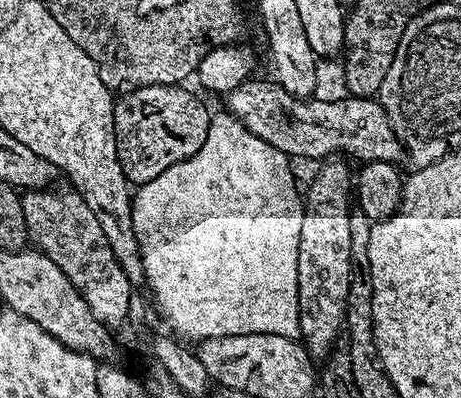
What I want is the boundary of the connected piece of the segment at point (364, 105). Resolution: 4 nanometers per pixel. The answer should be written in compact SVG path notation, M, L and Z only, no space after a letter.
M258 76L251 77L250 81L240 84L225 95L225 109L235 118L239 118L244 124L244 128L248 128L248 132L260 136L260 140L268 140L268 144L272 144L272 148L290 155L291 159L318 158L317 160L326 160L337 155L334 154L337 150L343 150L344 153L359 158L359 163L362 164L367 162L397 163L398 157L400 159L403 157L402 142L396 136L396 132L388 120L388 112L384 112L377 97L356 98L349 96L338 102L324 103L323 100L314 97L309 100L293 98L287 90L278 85L277 81L269 81L261 82Z

